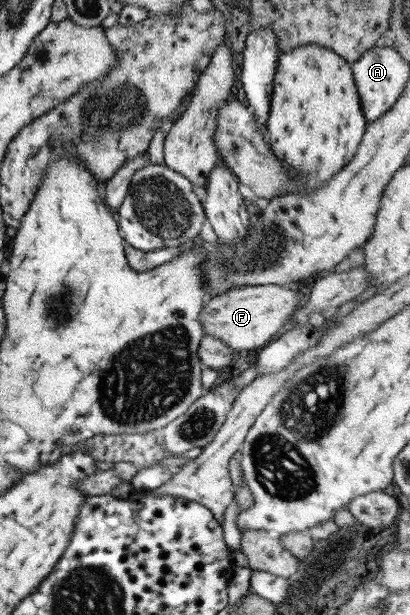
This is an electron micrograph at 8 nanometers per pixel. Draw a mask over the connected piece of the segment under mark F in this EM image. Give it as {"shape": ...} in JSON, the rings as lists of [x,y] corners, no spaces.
{"shape":[[[283,285],[238,286],[206,299],[198,321],[203,334],[224,342],[235,353],[258,350],[285,329],[298,304],[297,289]]]}

